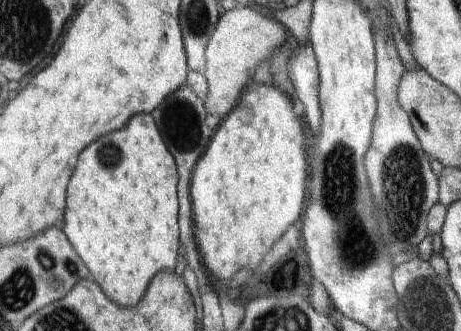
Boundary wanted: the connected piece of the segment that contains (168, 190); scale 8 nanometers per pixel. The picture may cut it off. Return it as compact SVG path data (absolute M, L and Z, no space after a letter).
M151 114L134 115L123 129L101 136L78 155L67 186L67 203L60 226L89 268L92 279L121 307L137 305L155 274L175 271L181 244L177 227L177 183L174 157Z

